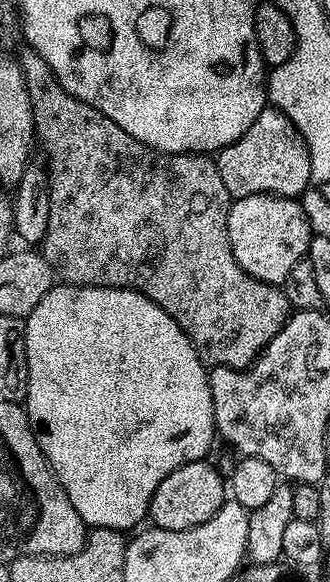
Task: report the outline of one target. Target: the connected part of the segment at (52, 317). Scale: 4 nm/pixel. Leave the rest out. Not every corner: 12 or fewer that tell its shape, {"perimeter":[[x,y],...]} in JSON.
{"perimeter":[[55,284],[24,409],[87,527],[216,442],[207,367],[135,290]]}

